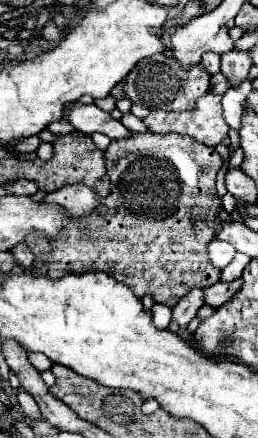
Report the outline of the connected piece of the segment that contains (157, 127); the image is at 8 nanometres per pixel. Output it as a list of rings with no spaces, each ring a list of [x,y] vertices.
[[[207,93],[197,101],[193,111],[151,111],[145,119],[147,127],[155,133],[189,135],[205,145],[215,147],[227,137],[227,123],[223,119],[221,97]]]

